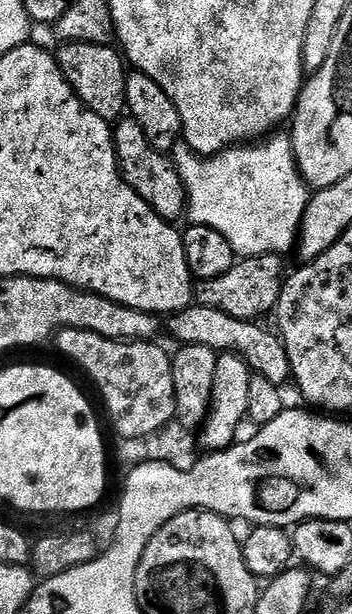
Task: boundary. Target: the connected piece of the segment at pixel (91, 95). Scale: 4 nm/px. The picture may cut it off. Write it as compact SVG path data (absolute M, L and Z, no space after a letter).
M89 42L60 43L57 48L57 59L69 86L81 98L81 102L93 114L97 114L108 122L124 119L127 112L125 98L125 82L127 81L128 65L118 47L111 44L90 44Z

